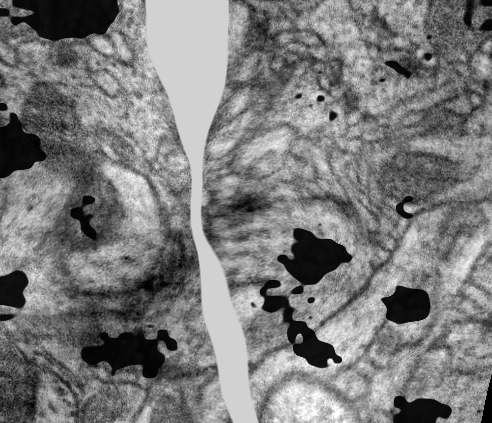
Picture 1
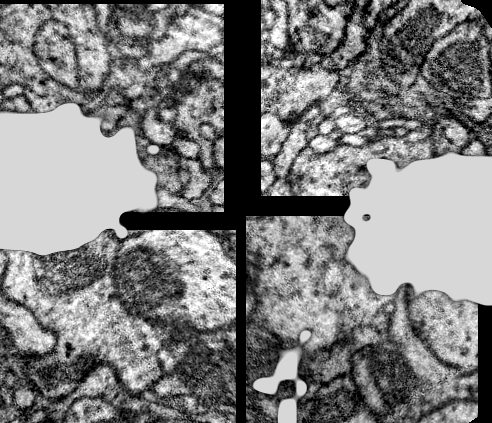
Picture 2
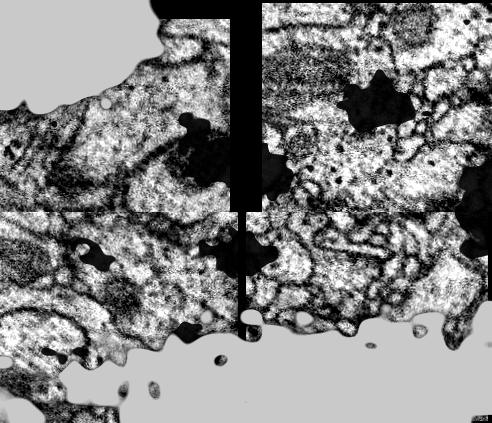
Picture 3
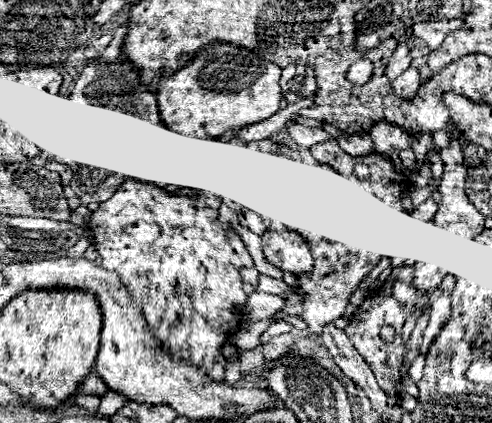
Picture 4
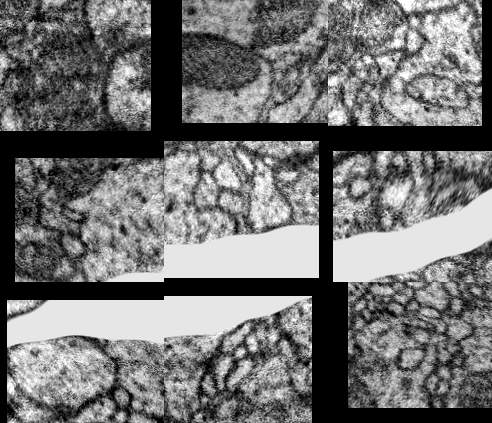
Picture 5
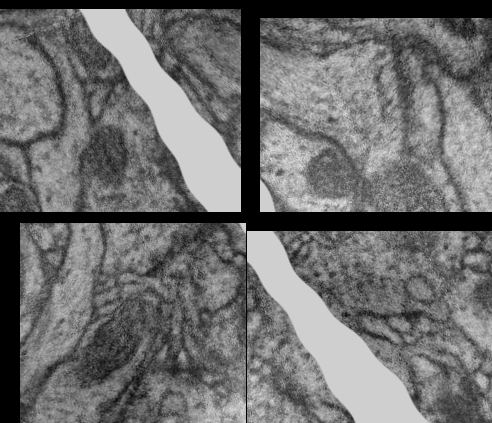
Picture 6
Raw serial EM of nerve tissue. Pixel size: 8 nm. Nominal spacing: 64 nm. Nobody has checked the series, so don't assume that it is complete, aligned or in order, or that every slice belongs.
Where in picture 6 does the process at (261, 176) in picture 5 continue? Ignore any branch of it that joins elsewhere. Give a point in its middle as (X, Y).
(215, 280)

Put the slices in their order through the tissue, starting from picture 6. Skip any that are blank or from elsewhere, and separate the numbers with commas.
6, 3, 1, 4, 2, 5

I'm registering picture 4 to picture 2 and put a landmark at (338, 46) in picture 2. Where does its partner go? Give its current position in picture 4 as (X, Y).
(346, 341)

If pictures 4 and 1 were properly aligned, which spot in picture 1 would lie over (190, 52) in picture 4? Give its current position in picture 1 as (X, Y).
(40, 250)

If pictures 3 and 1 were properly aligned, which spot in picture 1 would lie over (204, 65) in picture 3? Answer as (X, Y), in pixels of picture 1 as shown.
(21, 186)

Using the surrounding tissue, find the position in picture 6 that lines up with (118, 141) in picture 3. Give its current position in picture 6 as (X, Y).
(321, 98)

